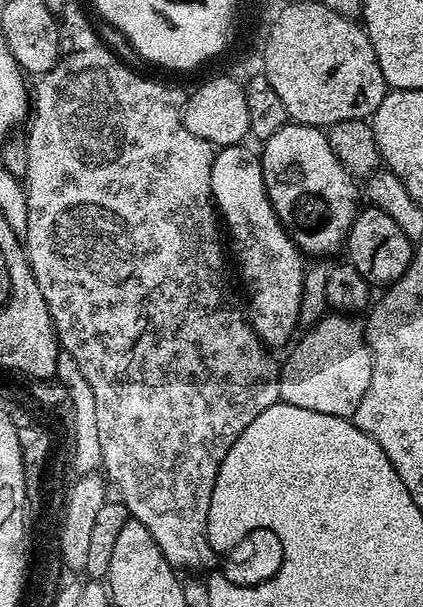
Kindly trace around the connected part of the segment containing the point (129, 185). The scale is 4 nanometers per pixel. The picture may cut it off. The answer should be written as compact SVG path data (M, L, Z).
M96 46L81 51L70 51L64 58L58 60L57 65L51 71L46 72L36 81L37 92L35 88L35 99L31 104L31 123L28 125L28 128L30 127L29 145L25 148L23 187L27 206L27 232L23 237L23 247L27 253L29 271L35 278L35 282L39 282L39 294L43 294L43 302L47 302L47 310L53 319L54 328L57 329L60 347L67 354L71 354L71 358L75 358L75 362L79 362L79 370L83 370L83 378L87 378L87 382L95 394L95 422L99 422L99 444L102 447L101 468L104 475L123 490L123 504L129 511L130 517L143 522L143 526L147 526L147 530L151 530L151 538L155 538L159 550L163 550L163 558L167 558L167 562L174 570L205 568L215 559L215 553L209 545L209 535L207 534L207 514L211 510L211 494L215 490L215 478L219 474L219 466L223 462L223 458L227 458L227 450L231 450L231 446L235 446L235 438L239 438L239 434L243 434L243 430L247 430L247 426L251 426L251 422L255 422L255 418L259 418L259 414L263 414L263 410L267 410L272 404L280 401L281 364L279 360L273 357L276 355L261 343L261 339L258 338L257 331L253 329L252 323L247 319L246 313L240 312L233 305L233 296L229 293L228 282L225 281L225 252L221 249L222 229L219 227L219 213L213 203L213 191L211 190L214 145L203 142L203 138L199 138L195 134L191 134L191 130L187 130L183 111L187 96L184 91L181 93L179 89L168 88L167 85L160 84L157 80L148 80L147 77L140 76L139 73L132 72L131 69L133 68L128 63L114 55L108 47Z

